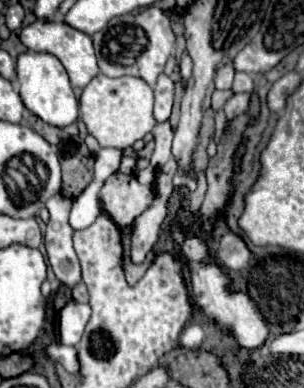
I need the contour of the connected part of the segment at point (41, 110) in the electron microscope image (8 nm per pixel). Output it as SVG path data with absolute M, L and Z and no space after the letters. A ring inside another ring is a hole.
M23 52L17 58L17 80L19 80L19 94L27 110L39 116L43 122L63 128L77 120L77 98L69 84L69 76L53 54L39 54L39 52Z

